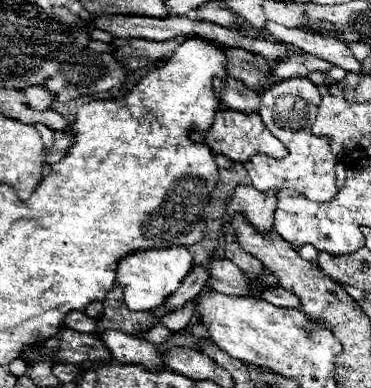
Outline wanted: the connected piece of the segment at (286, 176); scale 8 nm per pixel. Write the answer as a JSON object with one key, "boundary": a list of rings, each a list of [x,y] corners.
{"boundary":[[[291,77],[284,79],[276,85],[272,85],[268,91],[264,91],[260,101],[260,117],[264,125],[270,129],[270,133],[286,143],[288,155],[282,159],[274,159],[268,155],[254,155],[248,159],[248,175],[252,179],[252,185],[258,189],[286,189],[286,187],[306,187],[296,189],[304,193],[304,197],[312,201],[326,201],[332,199],[338,191],[336,179],[334,179],[334,165],[338,163],[338,157],[328,147],[326,139],[320,139],[312,135],[312,123],[316,117],[316,111],[308,111],[308,105],[320,103],[320,91],[318,87],[306,79],[306,77]]]}

